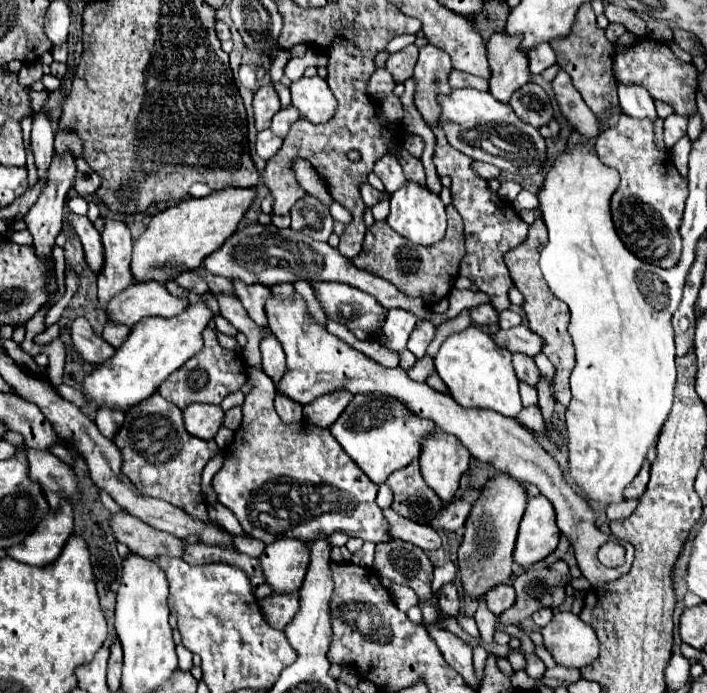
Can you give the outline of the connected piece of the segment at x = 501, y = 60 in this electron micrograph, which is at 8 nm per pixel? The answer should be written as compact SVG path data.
M499 31L487 41L487 59L493 71L489 93L497 101L507 103L511 95L529 81L527 53L521 53L521 41L517 41L517 37Z

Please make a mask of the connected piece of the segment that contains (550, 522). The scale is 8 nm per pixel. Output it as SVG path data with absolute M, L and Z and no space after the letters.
M543 497L529 499L527 511L519 525L517 545L515 545L515 563L521 567L529 567L541 559L545 559L549 553L555 551L559 543L559 529L555 523L555 509L553 505Z

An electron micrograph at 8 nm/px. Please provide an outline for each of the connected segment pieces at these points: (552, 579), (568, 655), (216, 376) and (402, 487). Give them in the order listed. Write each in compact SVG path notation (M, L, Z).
M557 561L551 567L523 571L515 577L513 587L517 601L499 615L503 623L521 623L541 607L557 607L565 601L565 587L571 581L569 567L565 561Z
M555 613L551 623L541 629L543 645L557 665L581 669L599 657L595 631L575 613Z
M207 327L203 331L203 339L205 339L205 347L193 359L189 359L181 369L177 369L177 373L171 373L165 381L165 385L161 385L161 389L157 389L157 393L163 399L175 403L179 409L185 409L191 403L215 403L215 405L219 405L229 393L239 391L241 385L247 381L245 361L235 351L223 349L219 345L213 329Z
M413 461L405 469L391 473L387 485L395 495L391 507L407 519L429 523L429 519L433 519L443 505L443 501L435 495L435 491L429 489L427 483L423 481L419 461Z

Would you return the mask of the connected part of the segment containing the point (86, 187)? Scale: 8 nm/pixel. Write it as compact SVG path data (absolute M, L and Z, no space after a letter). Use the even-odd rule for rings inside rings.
M79 157L75 161L75 167L77 167L77 179L73 181L73 189L85 197L85 195L93 195L97 191L97 187L101 185L101 179L89 169L89 165L83 161L83 157ZM93 191L93 193L89 193Z

